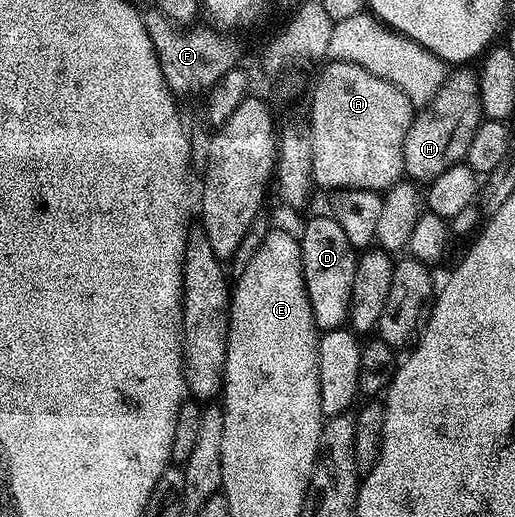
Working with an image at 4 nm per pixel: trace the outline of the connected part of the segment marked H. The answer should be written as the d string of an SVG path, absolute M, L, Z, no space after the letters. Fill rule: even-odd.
M461 66L450 71L445 77L443 86L414 115L411 126L407 130L407 138L403 142L404 175L413 182L428 182L439 178L443 170L462 163L467 154L467 146L471 146L471 138L475 138L475 130L483 119L481 110L480 82L476 71L468 72L468 67Z

